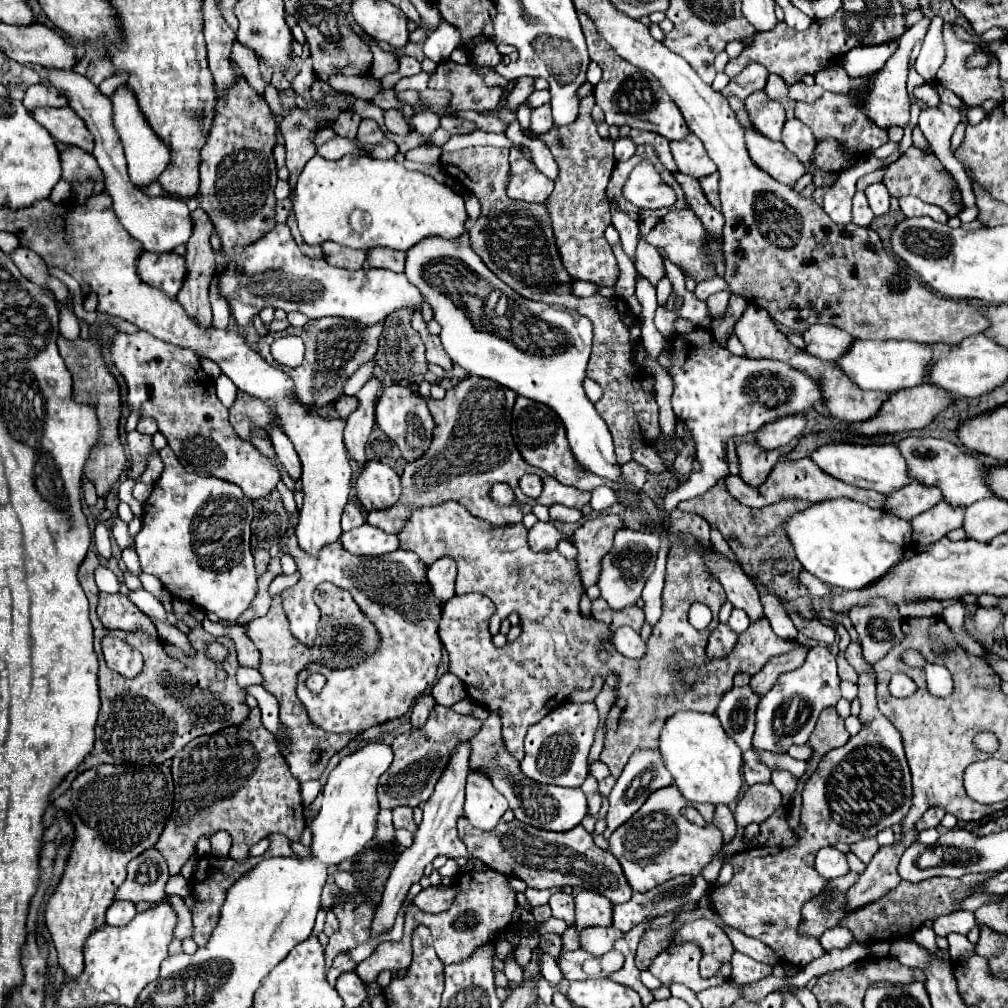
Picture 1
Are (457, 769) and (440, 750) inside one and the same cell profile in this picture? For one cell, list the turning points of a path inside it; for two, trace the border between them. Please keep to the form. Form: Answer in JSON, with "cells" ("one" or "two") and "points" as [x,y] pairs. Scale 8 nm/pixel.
{"cells":"two","points":[[426,803],[432,797],[436,784],[446,771],[447,763],[451,760],[455,747],[461,741],[469,741]]}

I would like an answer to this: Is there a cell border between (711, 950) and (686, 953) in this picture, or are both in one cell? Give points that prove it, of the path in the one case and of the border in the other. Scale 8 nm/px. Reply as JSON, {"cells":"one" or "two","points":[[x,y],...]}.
{"cells":"two","points":[[673,943],[699,944],[699,947],[702,949],[702,957],[699,963],[699,973],[702,978],[713,978],[719,972],[723,963],[730,962]]}

